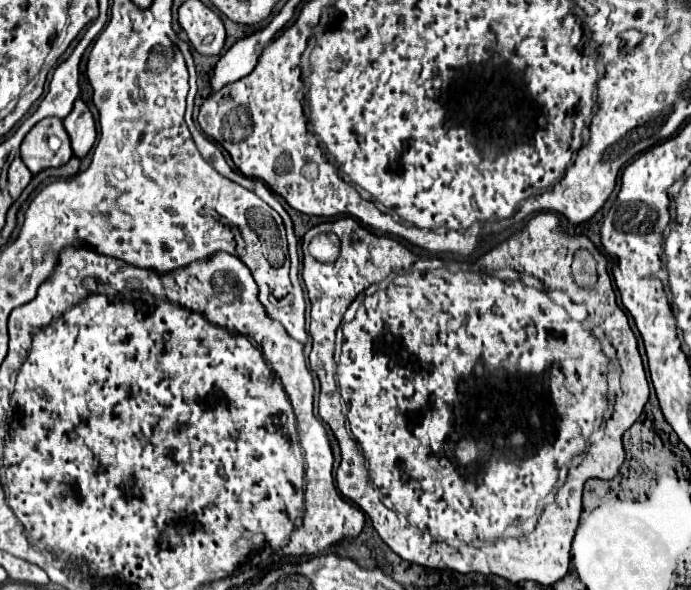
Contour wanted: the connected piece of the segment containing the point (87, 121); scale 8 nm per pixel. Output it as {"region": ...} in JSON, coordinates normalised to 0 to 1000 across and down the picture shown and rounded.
{"region":[[[119,168],[110,171],[104,192],[93,202],[93,215],[96,215],[98,229],[101,229],[107,263],[122,266],[136,246],[139,208],[136,208],[136,198],[133,198],[127,178]]]}

